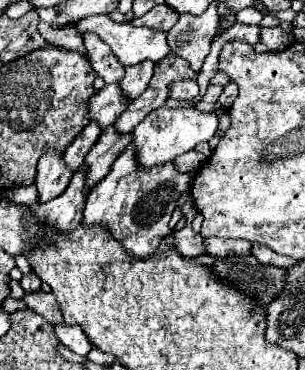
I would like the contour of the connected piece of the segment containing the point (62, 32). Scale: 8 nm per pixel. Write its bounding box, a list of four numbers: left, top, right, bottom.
[38,21,89,60]

